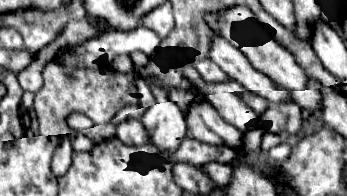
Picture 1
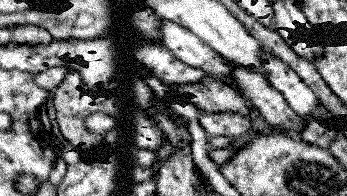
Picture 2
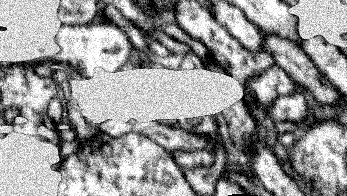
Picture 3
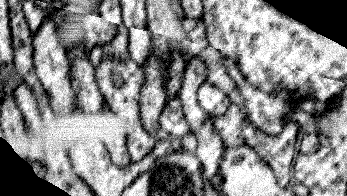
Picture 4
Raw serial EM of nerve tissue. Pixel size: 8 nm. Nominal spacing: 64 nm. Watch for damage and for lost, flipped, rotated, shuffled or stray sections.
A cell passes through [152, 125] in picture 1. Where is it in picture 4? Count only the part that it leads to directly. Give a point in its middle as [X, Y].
[214, 101]

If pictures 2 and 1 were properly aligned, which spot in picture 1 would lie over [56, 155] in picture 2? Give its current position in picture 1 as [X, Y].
[63, 146]

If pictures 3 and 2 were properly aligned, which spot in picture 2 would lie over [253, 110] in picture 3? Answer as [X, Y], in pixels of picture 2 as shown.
[198, 125]

